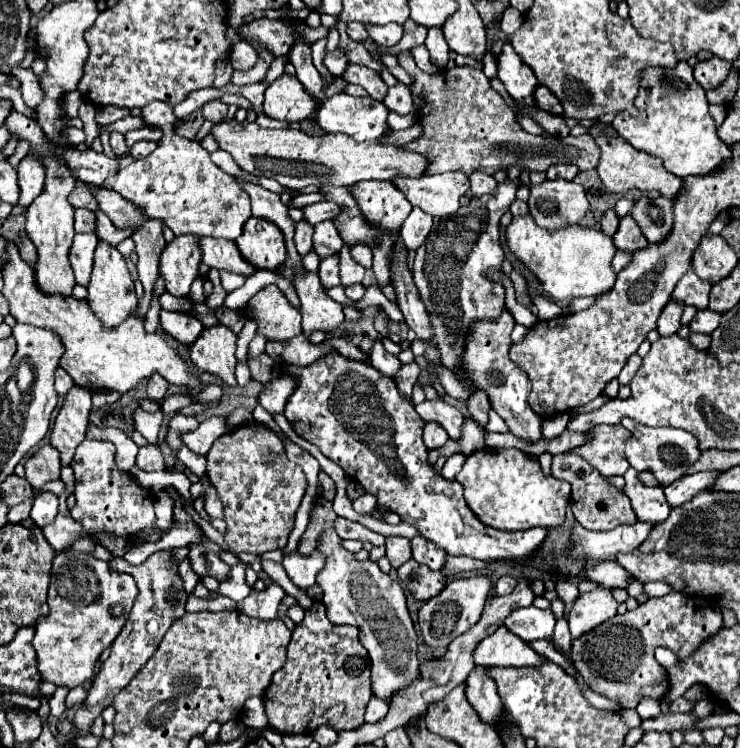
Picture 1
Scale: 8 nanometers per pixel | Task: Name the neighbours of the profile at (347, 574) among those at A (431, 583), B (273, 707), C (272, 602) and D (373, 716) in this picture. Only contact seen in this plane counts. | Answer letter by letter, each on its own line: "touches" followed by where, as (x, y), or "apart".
A: touches (401, 585)
B: touches (360, 641)
C: apart
D: touches (381, 699)

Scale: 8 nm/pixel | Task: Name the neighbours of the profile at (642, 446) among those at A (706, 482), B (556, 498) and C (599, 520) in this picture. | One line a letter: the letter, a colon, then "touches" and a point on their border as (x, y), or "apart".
A: touches (677, 480)
B: apart
C: apart

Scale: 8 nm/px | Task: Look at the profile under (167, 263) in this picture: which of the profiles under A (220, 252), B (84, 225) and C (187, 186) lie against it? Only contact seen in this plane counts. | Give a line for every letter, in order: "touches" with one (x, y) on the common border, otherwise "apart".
A: touches (199, 251)
B: apart
C: touches (187, 233)

